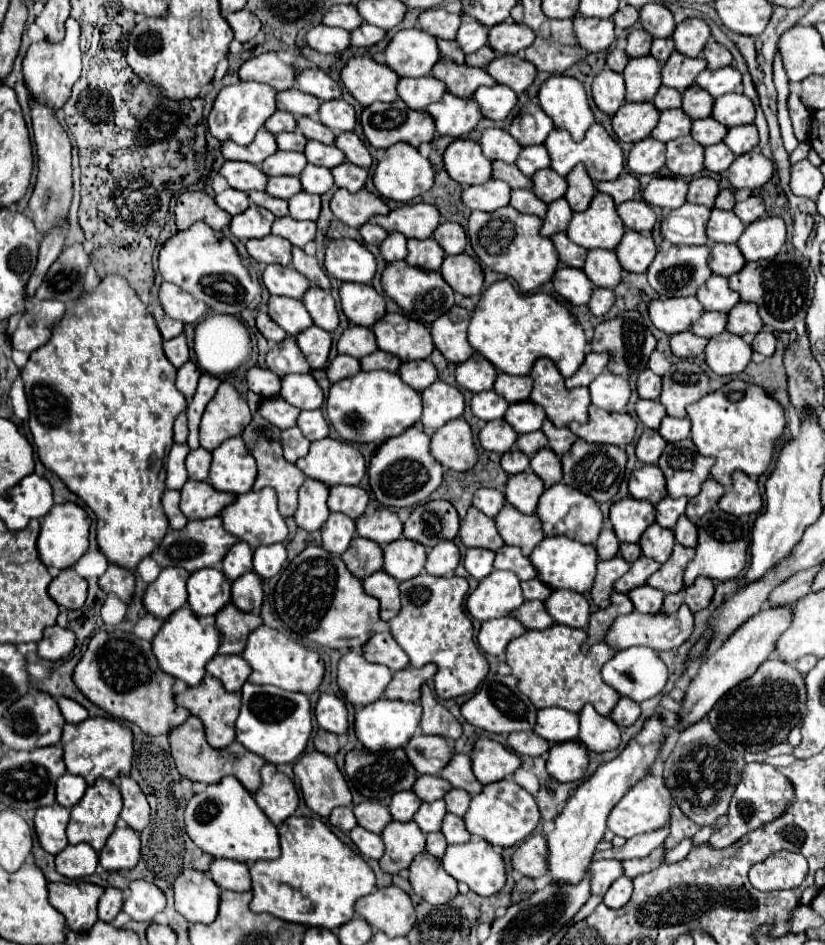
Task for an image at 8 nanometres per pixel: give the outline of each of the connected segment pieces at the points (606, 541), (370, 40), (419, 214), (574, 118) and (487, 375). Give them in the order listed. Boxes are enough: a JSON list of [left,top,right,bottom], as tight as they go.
[[594,528,620,560],[350,24,386,48],[376,204,440,238],[538,76,594,140],[456,352,496,392]]

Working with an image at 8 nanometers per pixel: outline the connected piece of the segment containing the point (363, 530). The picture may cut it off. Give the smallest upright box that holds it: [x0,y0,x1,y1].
[356,508,402,544]

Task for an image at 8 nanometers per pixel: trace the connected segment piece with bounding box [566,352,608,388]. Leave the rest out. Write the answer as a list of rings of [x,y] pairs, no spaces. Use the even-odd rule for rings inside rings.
[[[586,354],[582,366],[578,368],[578,372],[574,376],[570,376],[566,380],[566,388],[578,388],[578,386],[590,386],[590,382],[606,370],[606,364],[608,364],[608,354]]]

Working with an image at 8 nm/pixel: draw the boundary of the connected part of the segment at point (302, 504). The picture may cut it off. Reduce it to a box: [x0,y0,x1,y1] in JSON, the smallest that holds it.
[294,484,328,532]

